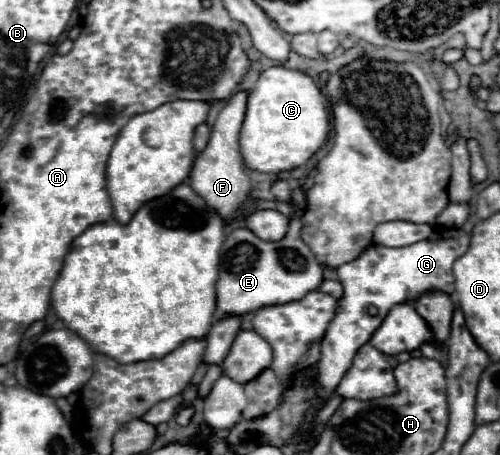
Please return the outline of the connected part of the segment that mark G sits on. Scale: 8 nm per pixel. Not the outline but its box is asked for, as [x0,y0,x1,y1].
[317,228,469,398]

